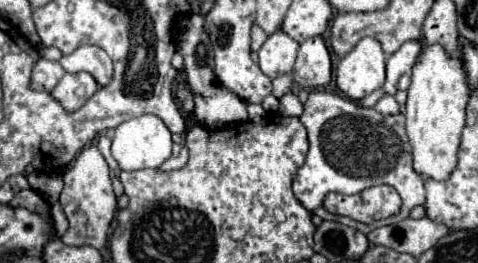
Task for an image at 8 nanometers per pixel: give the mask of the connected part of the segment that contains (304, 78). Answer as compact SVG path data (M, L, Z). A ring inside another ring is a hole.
M311 37L301 43L293 77L299 87L321 87L331 81L331 55L323 37Z

